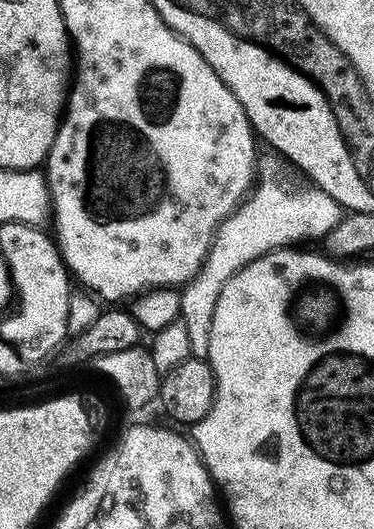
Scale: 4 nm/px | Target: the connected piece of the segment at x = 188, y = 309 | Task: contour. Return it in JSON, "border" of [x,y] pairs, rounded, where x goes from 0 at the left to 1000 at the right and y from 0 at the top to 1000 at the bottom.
{"border":[[[746,291],[733,299],[722,327],[693,331],[674,365],[583,427],[570,461],[529,518],[484,546],[481,607],[497,616],[508,667],[521,677],[553,679],[570,592],[588,550],[618,522],[674,491],[730,473],[799,463],[807,452],[864,452],[917,412],[914,389],[850,352],[816,348],[802,353],[775,348],[765,338],[781,329],[775,310]]]}

